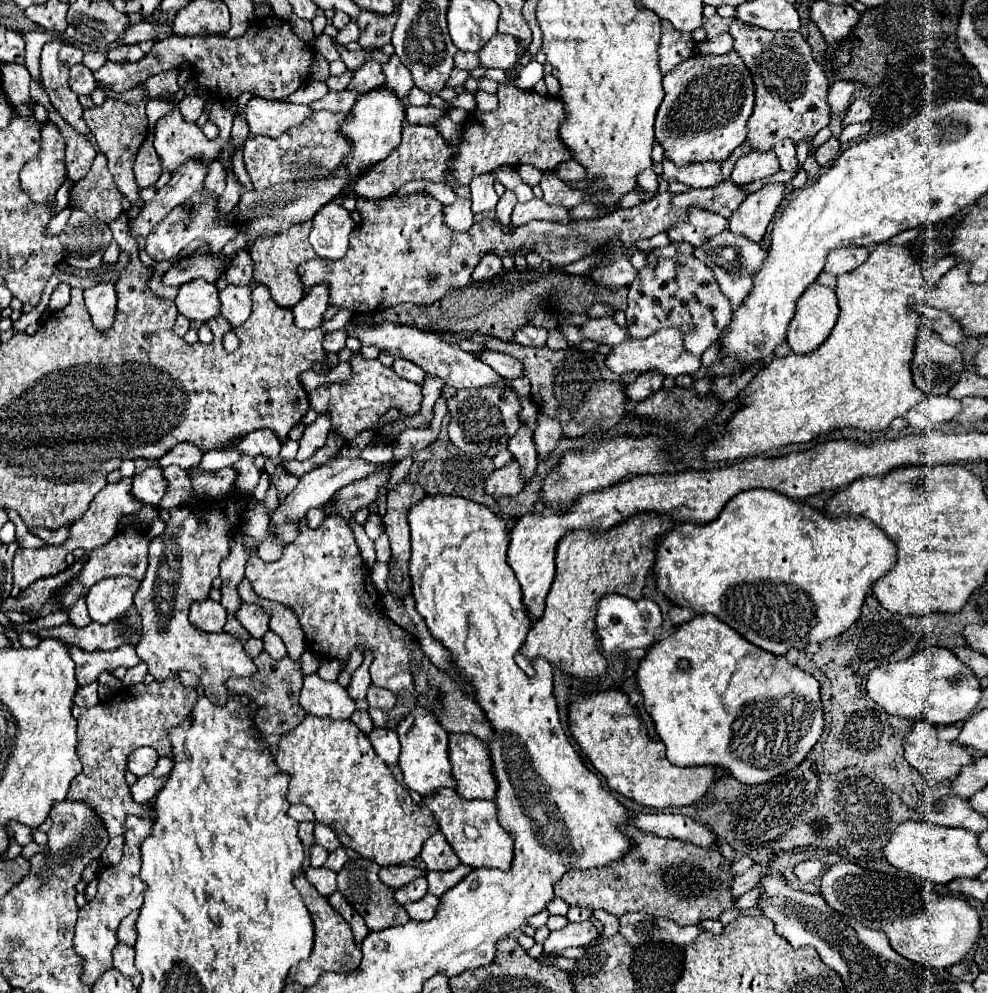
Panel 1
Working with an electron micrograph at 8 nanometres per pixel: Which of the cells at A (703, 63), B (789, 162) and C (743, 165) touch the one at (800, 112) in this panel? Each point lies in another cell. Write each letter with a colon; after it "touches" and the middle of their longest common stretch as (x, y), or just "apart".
A: touches (753, 91)
B: touches (785, 139)
C: touches (761, 151)

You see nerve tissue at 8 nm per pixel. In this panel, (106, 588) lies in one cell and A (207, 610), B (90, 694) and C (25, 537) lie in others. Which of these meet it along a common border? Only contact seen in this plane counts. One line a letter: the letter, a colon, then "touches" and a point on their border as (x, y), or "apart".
A: apart
B: apart
C: apart

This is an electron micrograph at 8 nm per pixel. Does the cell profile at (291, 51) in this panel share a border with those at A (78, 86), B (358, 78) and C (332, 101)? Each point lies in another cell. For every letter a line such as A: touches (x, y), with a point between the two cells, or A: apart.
A: touches (94, 78)
B: apart
C: apart

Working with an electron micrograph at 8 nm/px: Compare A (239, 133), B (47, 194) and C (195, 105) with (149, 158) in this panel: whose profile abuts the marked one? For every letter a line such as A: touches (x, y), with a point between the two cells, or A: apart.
A: apart
B: apart
C: apart

